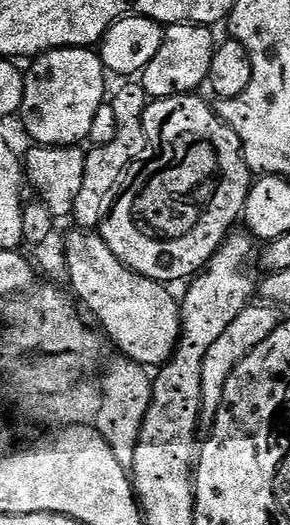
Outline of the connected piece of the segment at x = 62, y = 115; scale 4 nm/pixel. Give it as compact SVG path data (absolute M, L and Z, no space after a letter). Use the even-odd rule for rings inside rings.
M62 47L38 56L31 65L23 76L25 97L18 113L30 142L41 147L73 147L90 140L93 117L109 95L109 72L102 59L86 47Z

